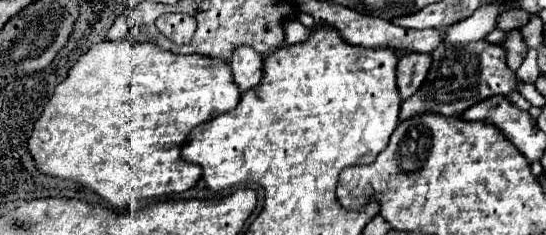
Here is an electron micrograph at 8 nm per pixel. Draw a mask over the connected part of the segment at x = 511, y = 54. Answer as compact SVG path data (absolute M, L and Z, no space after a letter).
M518 31L506 33L506 39L504 39L500 45L502 45L504 51L506 51L506 63L508 63L508 67L510 67L512 71L516 71L516 69L522 65L524 57L526 57L526 51L528 51L528 47L526 47L524 41L522 41L522 35L520 35Z

